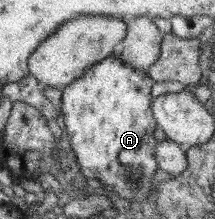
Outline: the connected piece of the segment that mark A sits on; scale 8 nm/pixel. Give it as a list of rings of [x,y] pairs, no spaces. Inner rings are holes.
[[[112,54],[85,69],[80,77],[64,88],[61,97],[61,113],[80,173],[86,178],[98,179],[108,192],[114,191],[130,203],[132,199],[154,200],[151,179],[158,170],[158,163],[155,156],[157,142],[154,138],[157,123],[152,113],[153,98],[150,95],[153,82],[147,71],[127,66]]]

